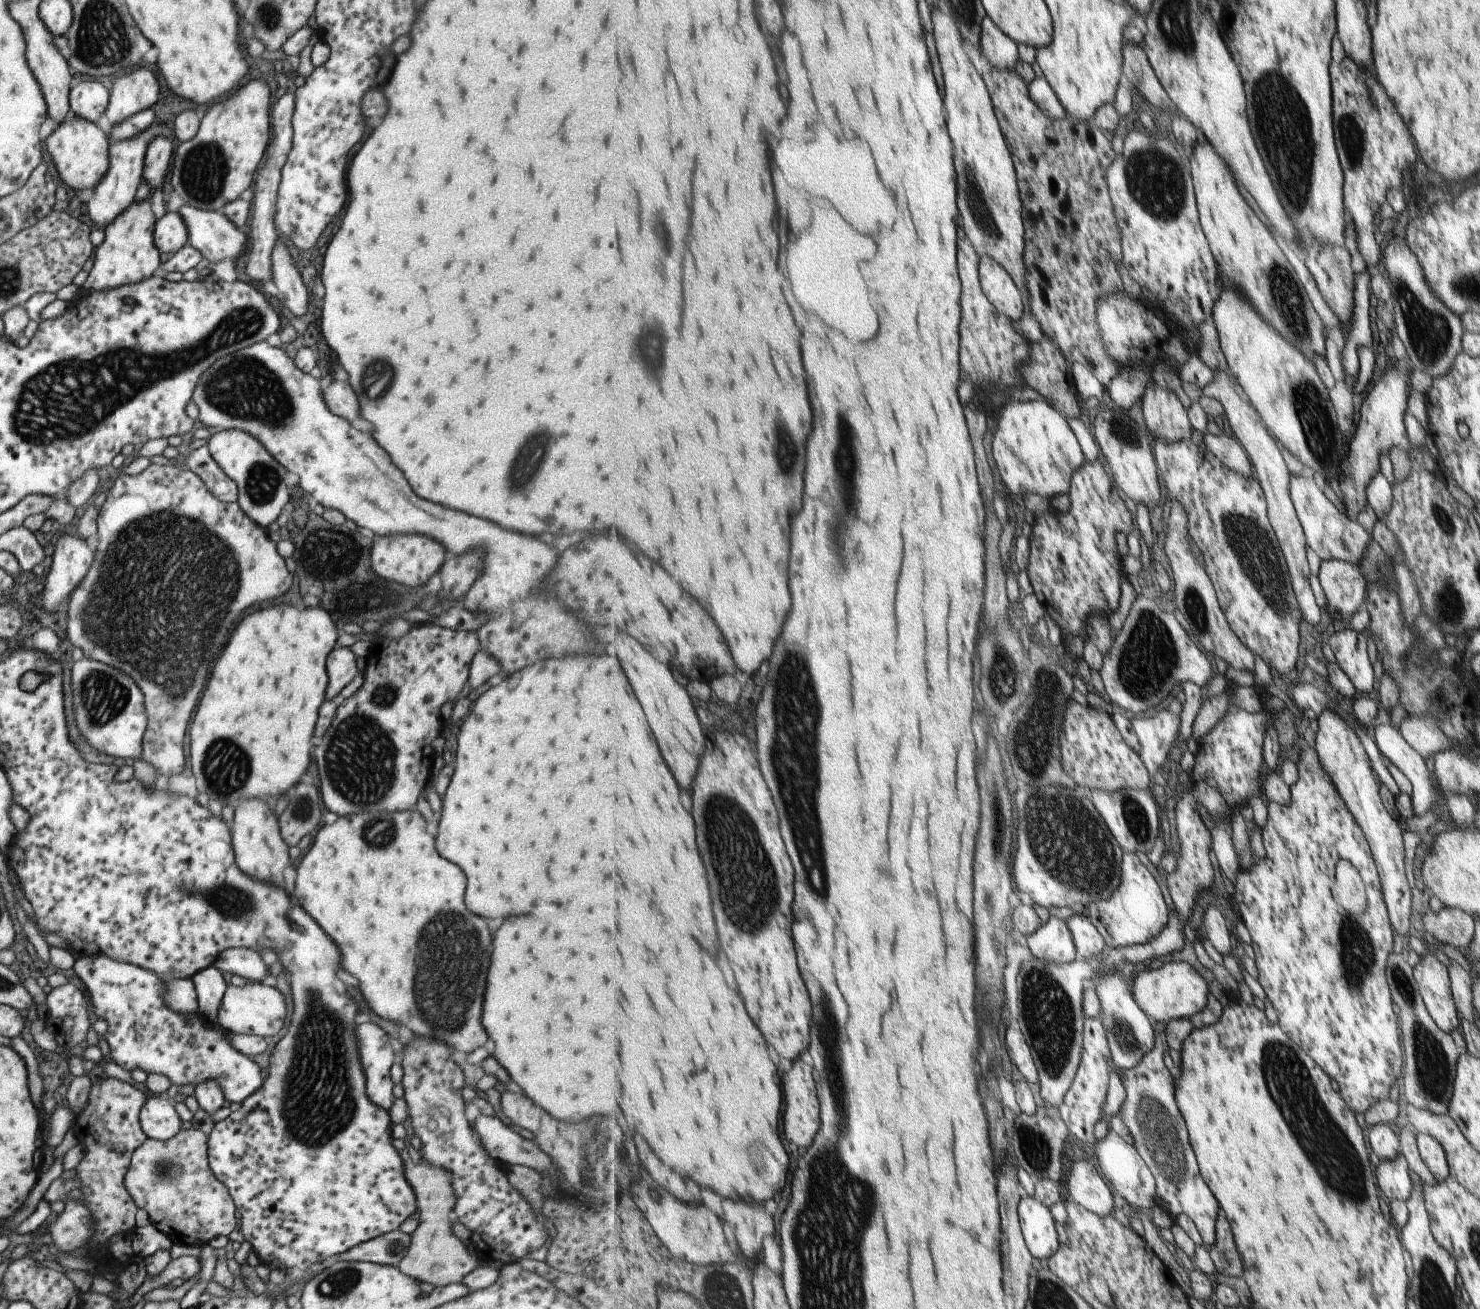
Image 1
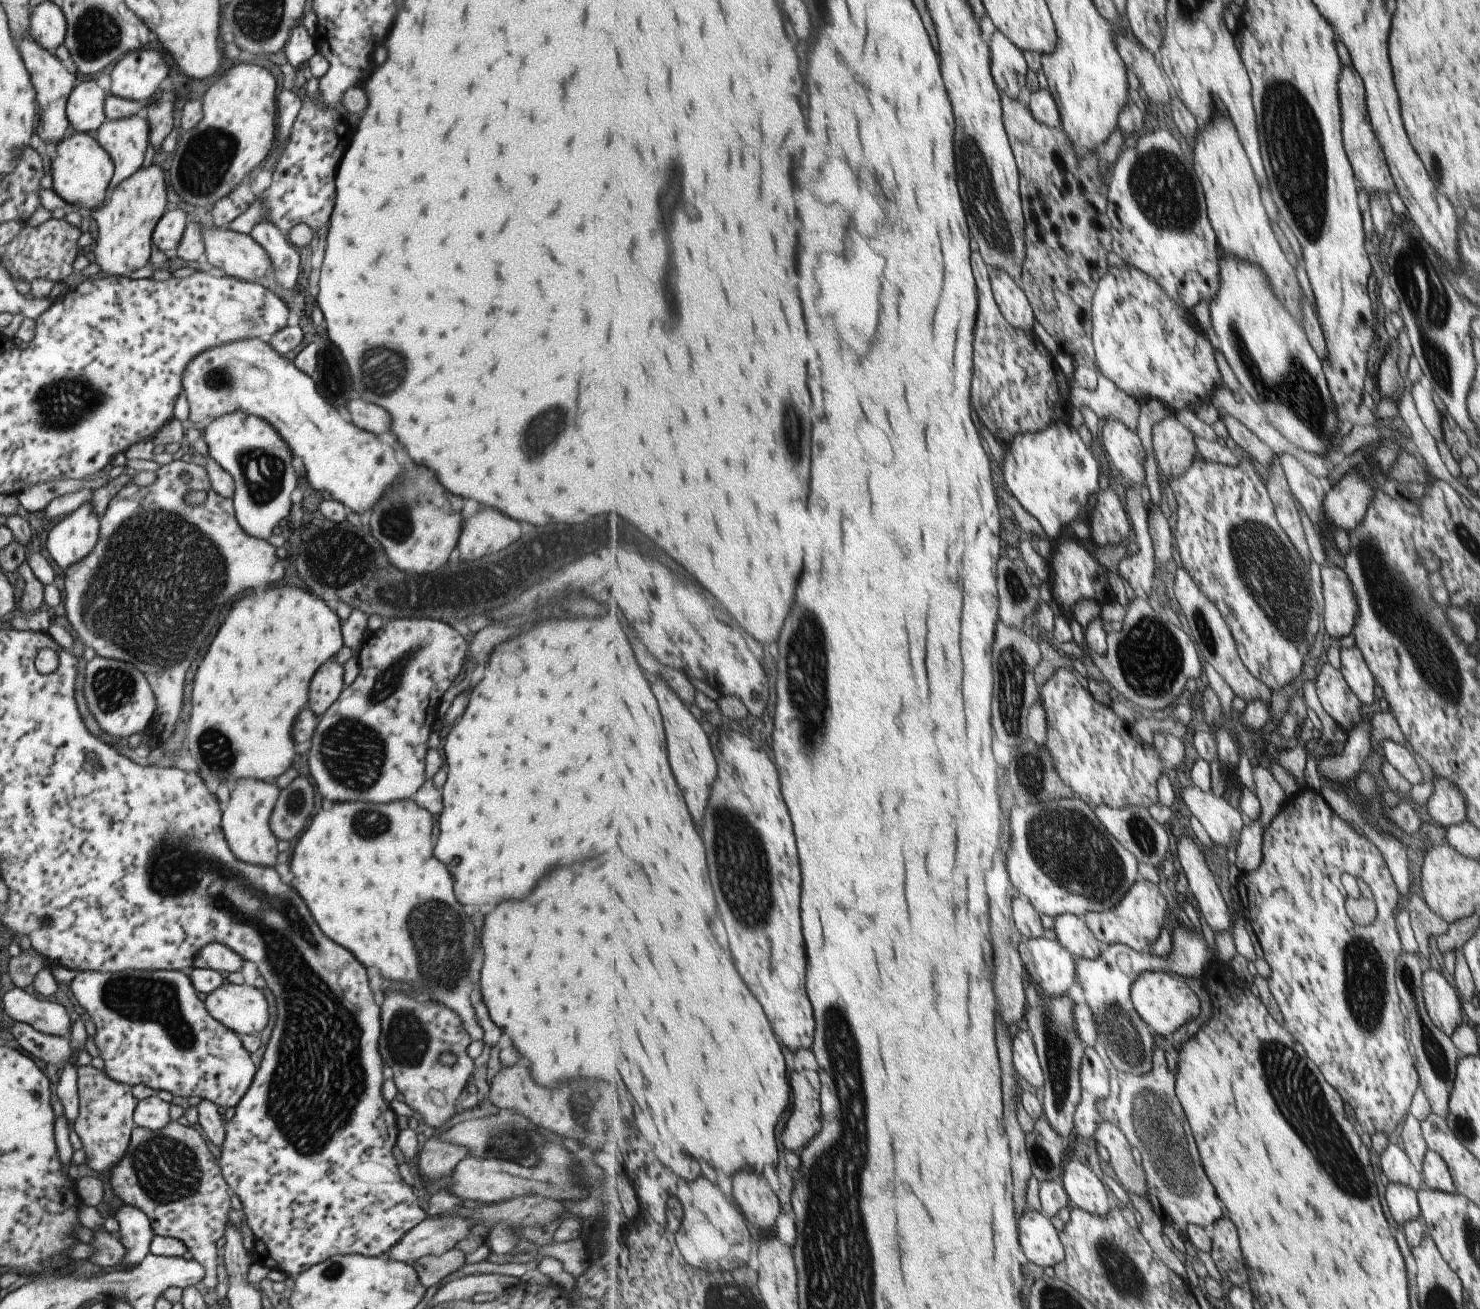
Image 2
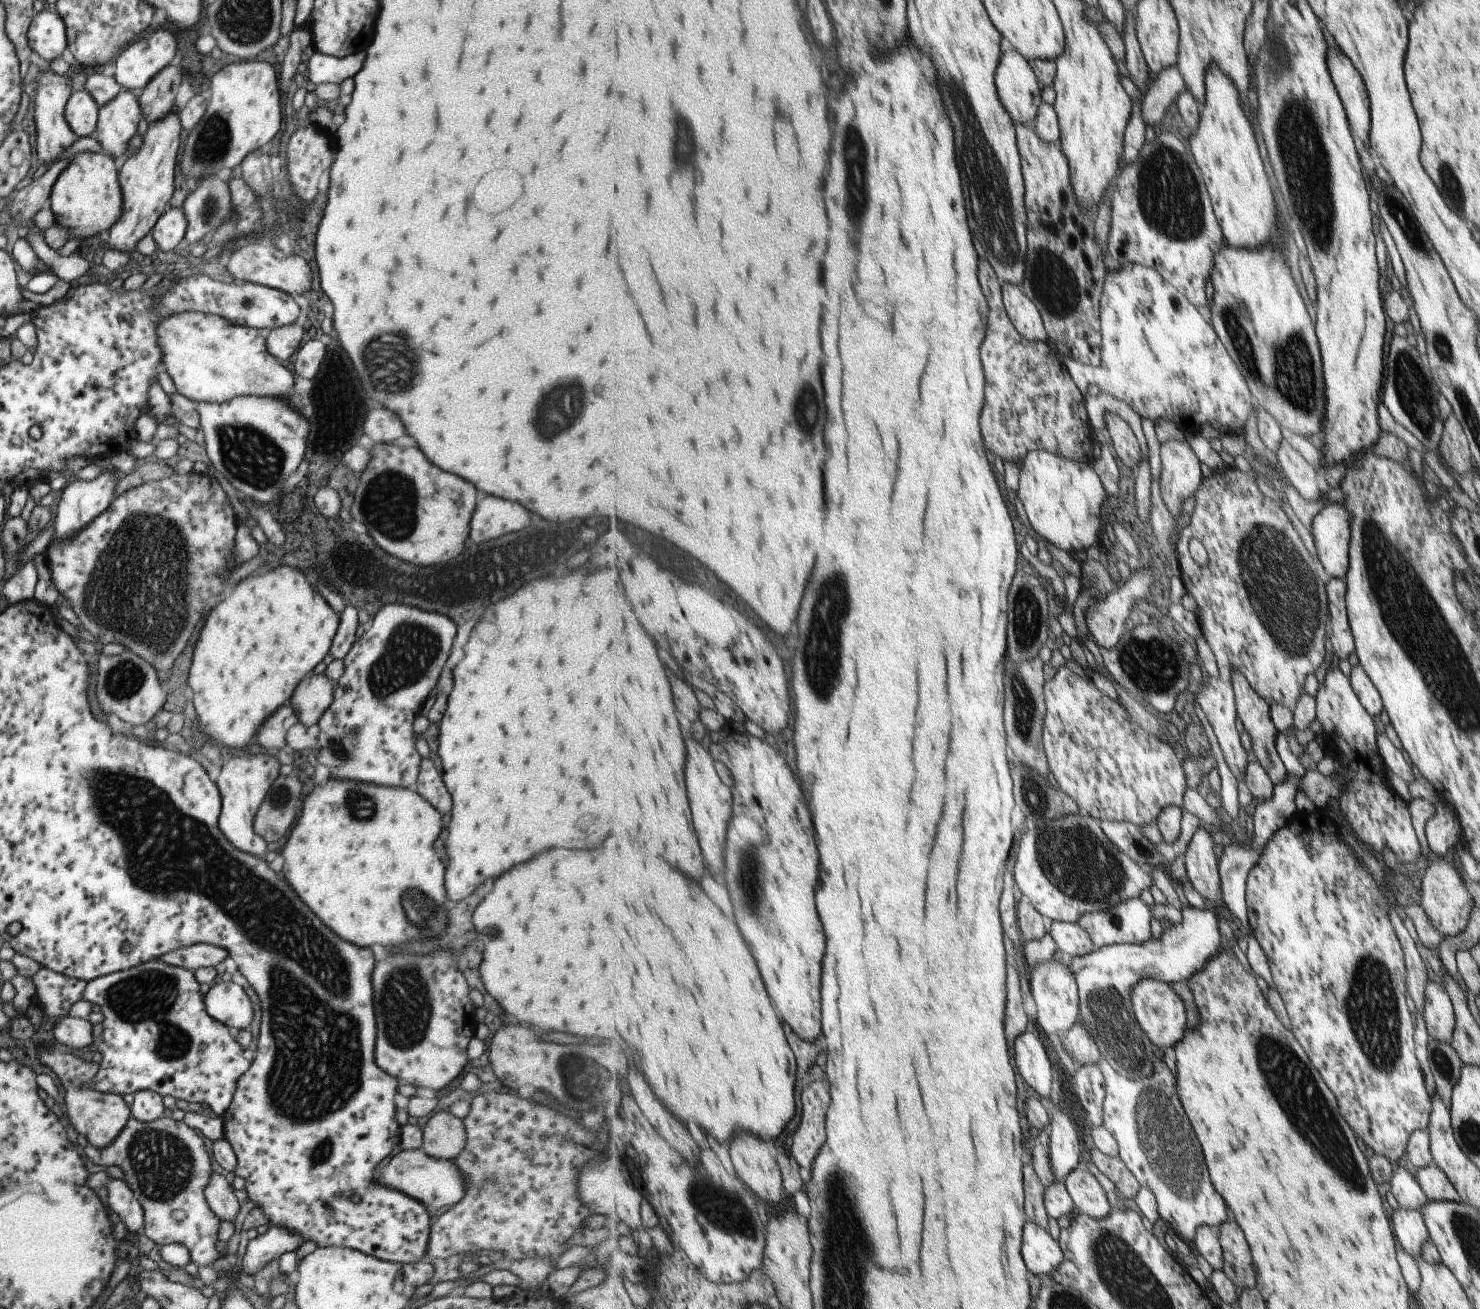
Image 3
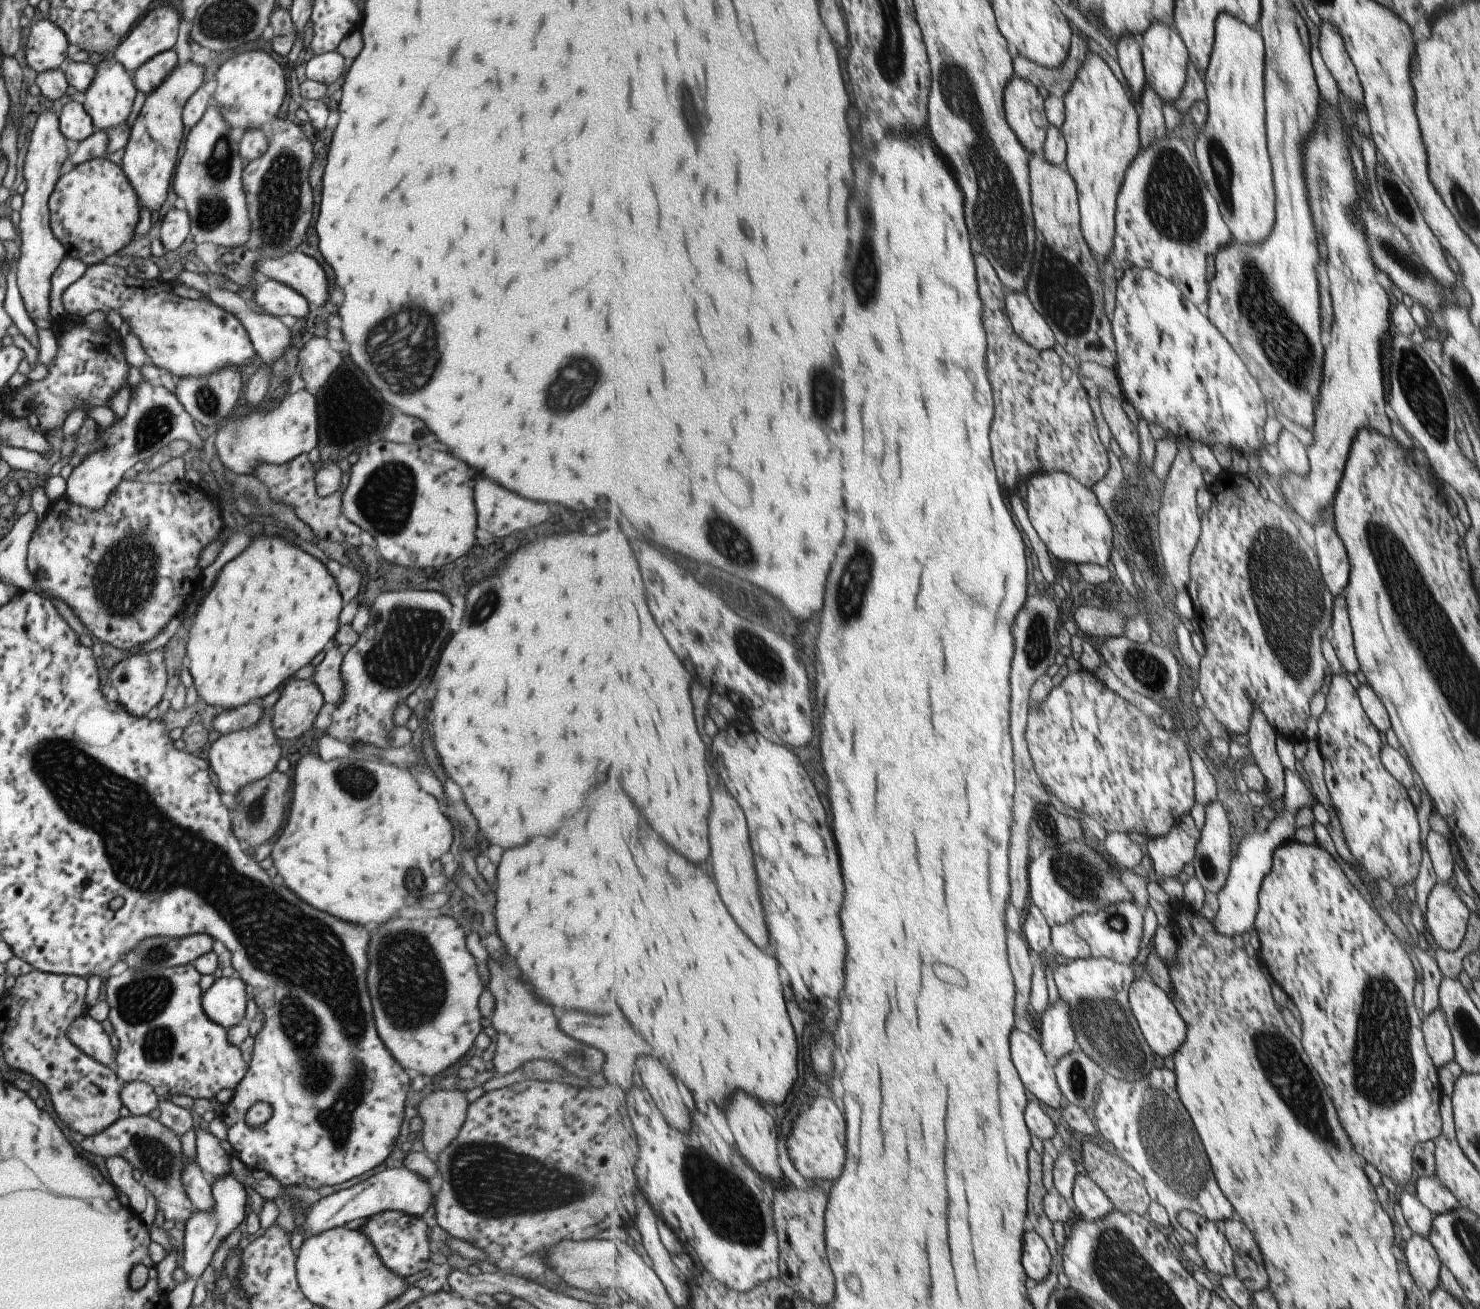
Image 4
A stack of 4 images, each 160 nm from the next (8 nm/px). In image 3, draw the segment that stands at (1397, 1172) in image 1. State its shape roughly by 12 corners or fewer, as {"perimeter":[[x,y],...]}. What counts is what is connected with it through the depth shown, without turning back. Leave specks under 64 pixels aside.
{"perimeter":[[1399,1207],[1392,1219],[1401,1248],[1421,1259],[1428,1231],[1420,1213]]}

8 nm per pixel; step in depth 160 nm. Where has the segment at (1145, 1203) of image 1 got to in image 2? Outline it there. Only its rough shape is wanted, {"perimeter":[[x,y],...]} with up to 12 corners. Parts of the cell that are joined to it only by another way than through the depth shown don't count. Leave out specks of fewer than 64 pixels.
{"perimeter":[[1102,1122],[1093,1144],[1111,1154],[1113,1170],[1127,1192],[1148,1198],[1143,1164],[1131,1156],[1123,1132]]}

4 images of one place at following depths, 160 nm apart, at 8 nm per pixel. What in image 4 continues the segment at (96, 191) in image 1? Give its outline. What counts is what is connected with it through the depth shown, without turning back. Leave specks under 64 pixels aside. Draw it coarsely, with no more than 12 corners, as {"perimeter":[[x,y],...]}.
{"perimeter":[[99,57],[81,106],[95,130],[124,122],[136,88],[126,68]]}

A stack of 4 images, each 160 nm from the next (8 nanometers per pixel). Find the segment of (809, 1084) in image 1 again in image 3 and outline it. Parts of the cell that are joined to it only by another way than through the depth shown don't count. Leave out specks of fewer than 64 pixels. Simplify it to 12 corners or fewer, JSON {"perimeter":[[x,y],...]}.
{"perimeter":[[829,1086],[803,1092],[803,1114],[788,1150],[810,1174],[827,1142]]}

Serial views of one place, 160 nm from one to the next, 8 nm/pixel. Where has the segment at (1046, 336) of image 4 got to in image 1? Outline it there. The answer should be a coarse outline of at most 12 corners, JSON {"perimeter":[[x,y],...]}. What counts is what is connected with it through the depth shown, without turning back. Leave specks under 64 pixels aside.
{"perimeter":[[981,256],[980,278],[998,311],[1023,318],[1023,294],[1000,262]]}

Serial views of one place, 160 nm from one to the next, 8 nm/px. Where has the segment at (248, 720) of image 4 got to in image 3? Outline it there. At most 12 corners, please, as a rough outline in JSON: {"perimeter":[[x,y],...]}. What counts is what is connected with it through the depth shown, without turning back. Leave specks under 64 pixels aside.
{"perimeter":[[279,706],[260,724],[252,742],[267,750],[285,744],[285,732],[297,724],[289,706]]}

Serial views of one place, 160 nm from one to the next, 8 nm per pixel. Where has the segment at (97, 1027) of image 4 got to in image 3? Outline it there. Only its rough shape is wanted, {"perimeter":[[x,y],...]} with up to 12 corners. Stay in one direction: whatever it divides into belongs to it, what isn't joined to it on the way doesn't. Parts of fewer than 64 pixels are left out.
{"perimeter":[[63,1016],[51,1028],[67,1050],[89,1046],[97,1030],[86,1019]]}

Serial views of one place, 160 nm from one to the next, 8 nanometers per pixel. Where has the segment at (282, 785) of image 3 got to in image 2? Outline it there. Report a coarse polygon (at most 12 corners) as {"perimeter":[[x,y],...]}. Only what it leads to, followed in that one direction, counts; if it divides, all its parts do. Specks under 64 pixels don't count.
{"perimeter":[[302,775],[278,790],[269,816],[277,841],[290,841],[313,814]]}

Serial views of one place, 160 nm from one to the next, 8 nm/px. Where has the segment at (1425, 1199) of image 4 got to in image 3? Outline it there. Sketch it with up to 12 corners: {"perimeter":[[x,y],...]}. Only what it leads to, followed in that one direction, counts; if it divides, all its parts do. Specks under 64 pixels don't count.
{"perimeter":[[1433,1162],[1414,1179],[1427,1201],[1458,1202],[1458,1194]]}

